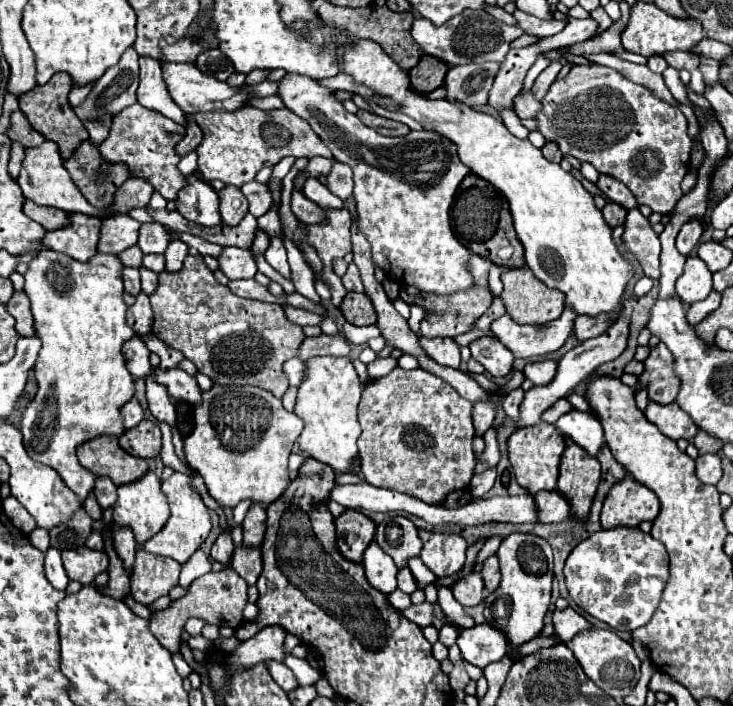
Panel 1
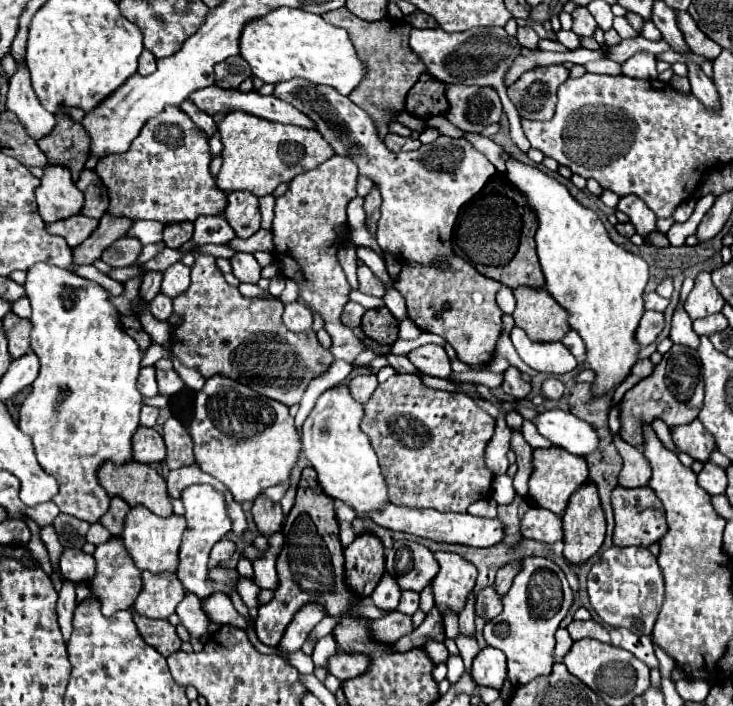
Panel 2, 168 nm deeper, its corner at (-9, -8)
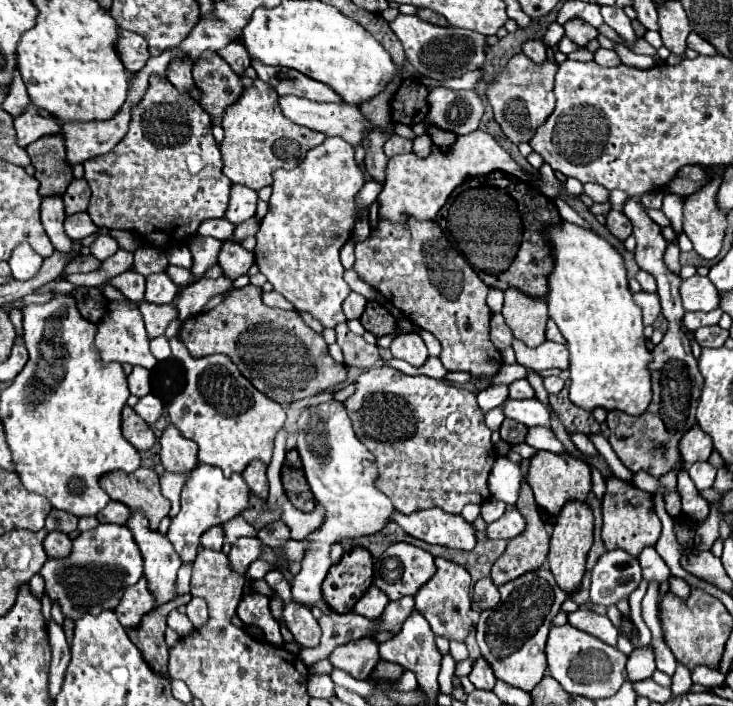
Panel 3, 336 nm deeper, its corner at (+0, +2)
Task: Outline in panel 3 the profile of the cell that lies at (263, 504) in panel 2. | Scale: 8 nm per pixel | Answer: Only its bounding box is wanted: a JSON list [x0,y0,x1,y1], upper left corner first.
[242,460,268,502]

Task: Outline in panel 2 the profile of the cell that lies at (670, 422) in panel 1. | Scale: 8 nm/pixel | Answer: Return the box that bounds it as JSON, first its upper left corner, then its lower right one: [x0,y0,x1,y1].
[671,420,715,462]

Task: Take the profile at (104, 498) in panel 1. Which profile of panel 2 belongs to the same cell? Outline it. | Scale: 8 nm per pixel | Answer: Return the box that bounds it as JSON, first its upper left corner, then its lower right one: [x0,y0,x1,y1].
[101,498,129,536]

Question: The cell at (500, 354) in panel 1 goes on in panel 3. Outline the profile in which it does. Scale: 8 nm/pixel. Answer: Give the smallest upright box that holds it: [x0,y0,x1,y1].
[508,378,534,398]

